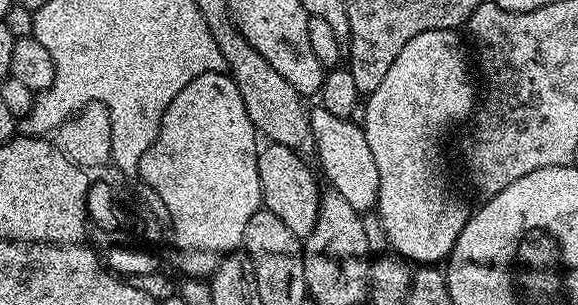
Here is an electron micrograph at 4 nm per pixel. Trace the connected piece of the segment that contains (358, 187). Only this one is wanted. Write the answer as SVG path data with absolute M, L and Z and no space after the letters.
M313 106L308 112L310 129L314 137L314 159L320 162L319 170L324 170L323 178L328 178L327 186L333 191L342 193L350 205L361 213L371 212L376 206L378 197L378 165L370 154L370 144L364 136L363 126L359 122L334 117L326 108Z

